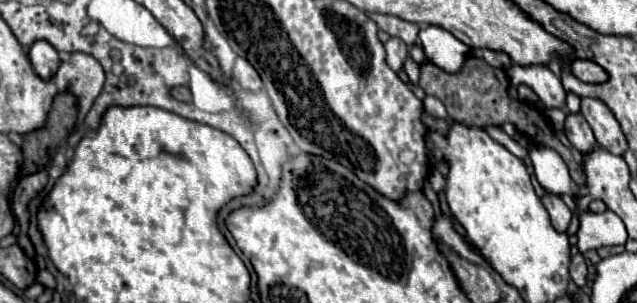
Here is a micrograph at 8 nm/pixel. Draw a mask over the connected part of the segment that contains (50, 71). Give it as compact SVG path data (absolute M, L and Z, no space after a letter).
M43 40L35 42L29 48L29 60L31 60L31 66L33 66L35 74L39 78L43 78L43 80L51 80L51 76L55 76L59 64L61 64L59 52L51 44L47 44Z

